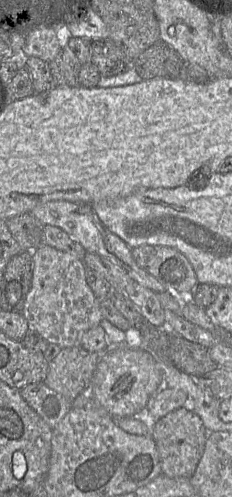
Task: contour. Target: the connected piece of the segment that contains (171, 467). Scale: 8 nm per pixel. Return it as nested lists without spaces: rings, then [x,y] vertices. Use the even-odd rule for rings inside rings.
[[[185,407],[171,411],[156,422],[152,422],[151,437],[159,453],[161,473],[172,478],[190,478],[203,455],[208,433],[201,418],[193,410]]]

